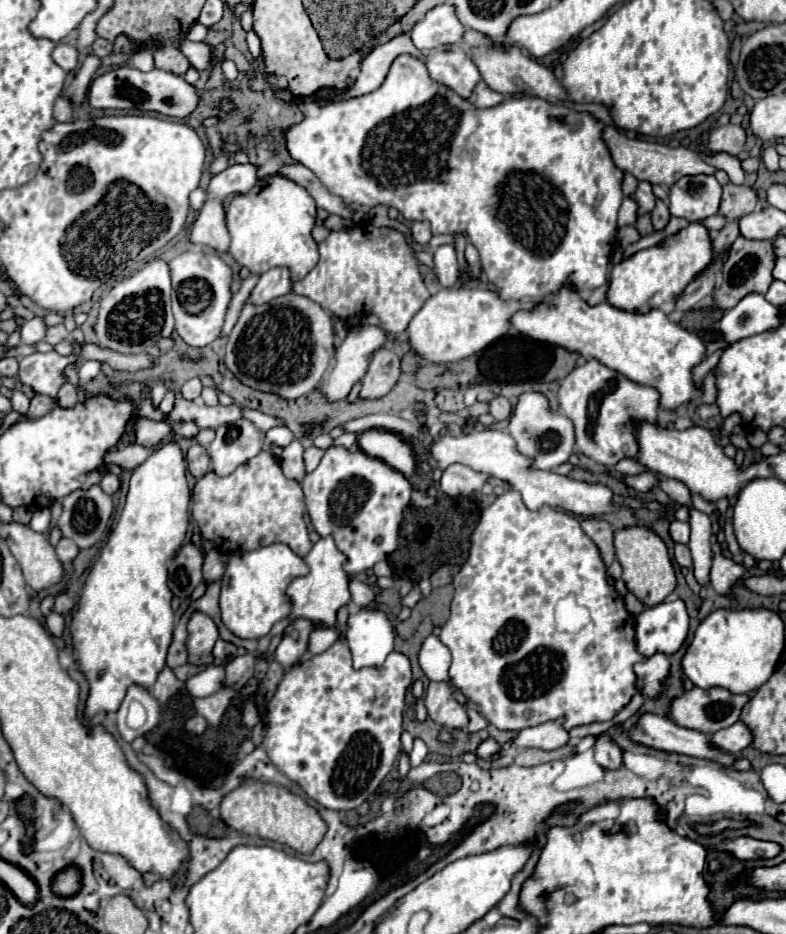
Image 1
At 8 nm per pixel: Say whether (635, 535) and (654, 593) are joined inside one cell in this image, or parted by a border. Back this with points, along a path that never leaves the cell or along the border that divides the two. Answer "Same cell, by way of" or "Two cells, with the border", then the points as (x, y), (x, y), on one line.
Same cell, by way of (651, 562)

